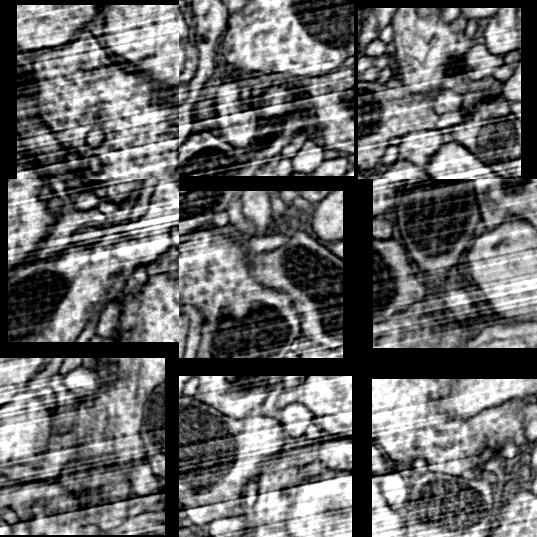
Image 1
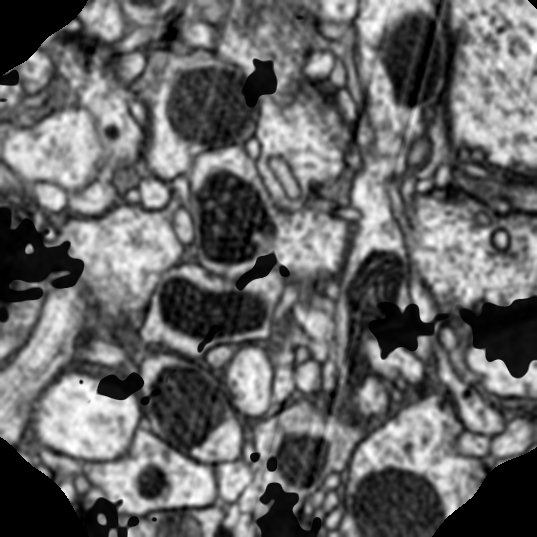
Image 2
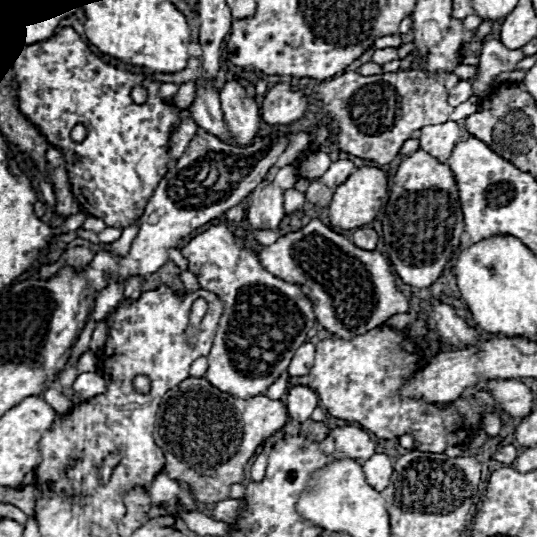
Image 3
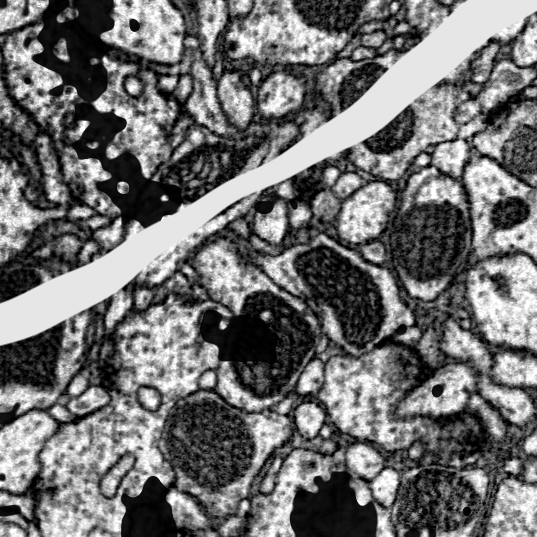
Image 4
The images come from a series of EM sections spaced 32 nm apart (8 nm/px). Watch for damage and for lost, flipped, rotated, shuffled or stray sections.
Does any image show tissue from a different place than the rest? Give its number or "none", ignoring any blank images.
none

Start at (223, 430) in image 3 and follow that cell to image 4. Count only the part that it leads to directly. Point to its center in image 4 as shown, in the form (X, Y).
(216, 450)

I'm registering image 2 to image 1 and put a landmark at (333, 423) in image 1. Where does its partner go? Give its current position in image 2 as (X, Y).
(123, 217)

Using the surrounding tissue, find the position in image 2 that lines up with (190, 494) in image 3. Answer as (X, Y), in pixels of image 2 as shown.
(173, 50)

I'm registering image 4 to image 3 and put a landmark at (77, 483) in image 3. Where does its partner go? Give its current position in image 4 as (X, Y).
(82, 491)

